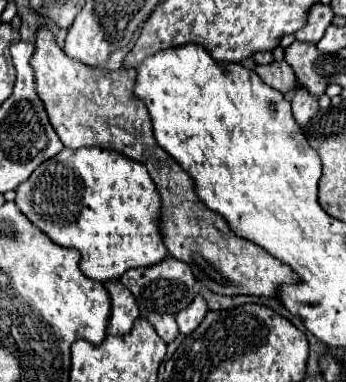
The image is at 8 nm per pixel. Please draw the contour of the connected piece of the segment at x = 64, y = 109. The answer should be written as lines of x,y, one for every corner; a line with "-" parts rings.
41,26
35,34
35,54
31,58
31,68
35,70
37,94
65,148
109,148
141,162
147,168
163,202
163,242
171,256
191,266
197,282
223,296
251,294
265,298
277,298
279,286
299,282
299,276
291,270
291,266
279,262
275,256
269,256
261,246
239,238
235,232
231,232
225,218
221,218
217,212
211,212
199,200
195,194
195,182
191,176
187,176
179,162
175,162
175,158
171,158
157,144
149,112
145,104
133,96
137,74
133,68
109,72
83,66
83,62
67,58
45,26

